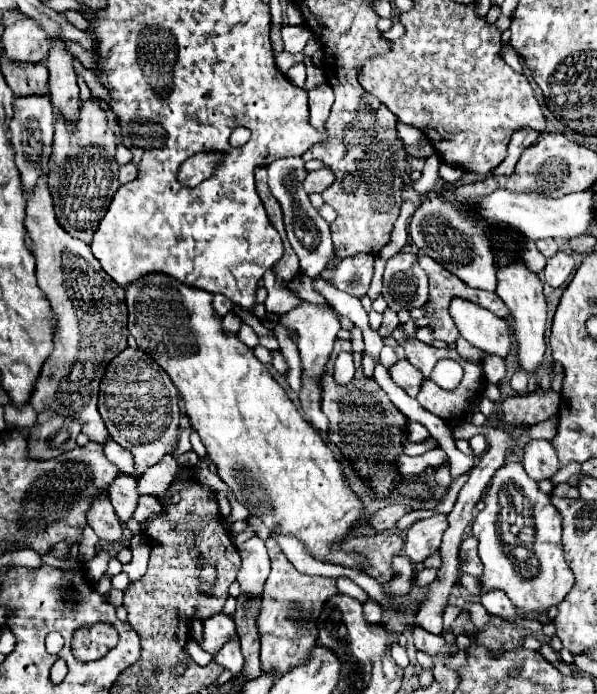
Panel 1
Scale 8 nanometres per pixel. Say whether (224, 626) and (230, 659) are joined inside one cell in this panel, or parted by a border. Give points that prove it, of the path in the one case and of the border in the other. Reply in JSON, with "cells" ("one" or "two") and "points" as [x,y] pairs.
{"cells":"two","points":[[214,655],[216,655],[222,649],[222,646],[224,646],[226,642],[235,639],[235,635],[237,635]]}

